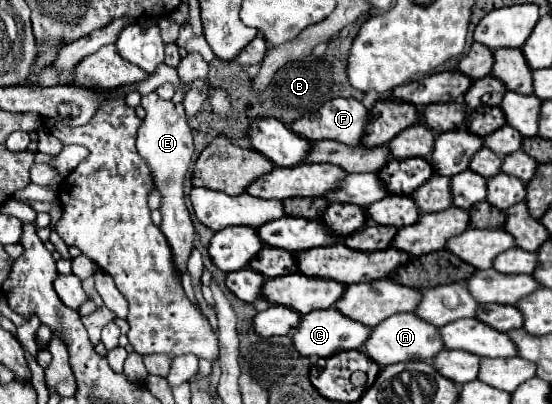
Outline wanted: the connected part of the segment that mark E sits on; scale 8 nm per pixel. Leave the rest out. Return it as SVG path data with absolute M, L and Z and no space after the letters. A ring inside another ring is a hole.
M149 93L141 99L141 107L145 109L147 117L143 119L143 125L139 127L137 149L141 157L149 163L155 185L163 197L161 231L167 237L167 243L173 251L173 265L177 267L177 273L183 275L187 271L189 255L195 247L195 229L193 229L185 199L183 199L183 179L185 179L185 173L189 169L191 155L193 155L193 137L191 137L191 129L187 125L185 109L181 103L163 101L157 93Z

